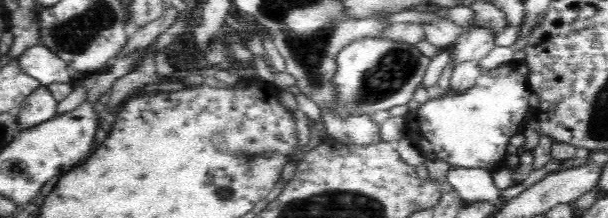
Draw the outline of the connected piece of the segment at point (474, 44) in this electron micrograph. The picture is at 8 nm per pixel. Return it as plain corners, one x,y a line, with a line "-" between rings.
470,26
468,33
460,35
452,49
451,60
456,64
463,61
480,61
495,47
495,33
486,26

